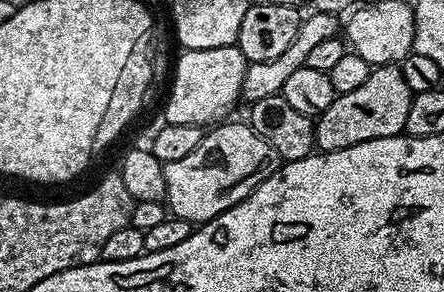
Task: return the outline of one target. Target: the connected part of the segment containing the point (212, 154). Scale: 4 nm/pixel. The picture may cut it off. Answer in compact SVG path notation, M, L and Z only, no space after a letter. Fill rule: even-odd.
M222 122L211 127L203 135L200 146L196 146L196 150L192 150L192 154L180 158L177 162L164 164L165 203L173 215L184 218L189 224L195 226L205 224L207 220L216 218L224 210L236 206L241 200L248 198L248 194L252 194L252 190L256 190L256 186L260 186L260 182L264 182L280 167L276 150L272 150L272 146L268 146L268 142L264 142L264 138L260 138L260 134L253 132L249 123L230 123Z

